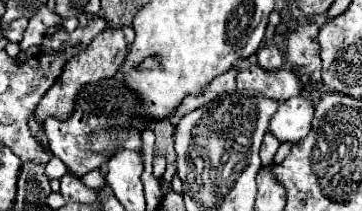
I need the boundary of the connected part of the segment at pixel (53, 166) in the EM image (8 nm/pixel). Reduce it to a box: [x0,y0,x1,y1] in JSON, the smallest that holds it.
[45,158,67,178]

